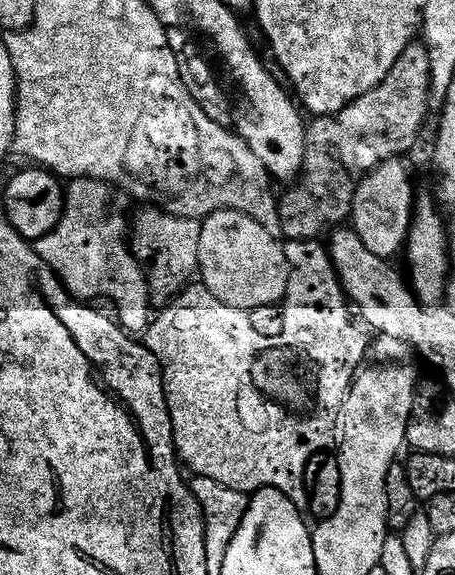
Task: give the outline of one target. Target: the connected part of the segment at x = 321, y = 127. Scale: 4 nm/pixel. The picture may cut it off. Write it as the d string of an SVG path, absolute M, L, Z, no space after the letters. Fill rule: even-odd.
M414 41L395 61L391 73L375 89L363 93L355 102L347 104L334 115L318 115L305 129L305 169L296 185L280 196L277 212L281 218L281 235L286 240L316 240L334 225L341 225L352 216L357 185L370 171L382 163L400 160L417 143L417 134L429 115L431 104L431 57L424 42Z

